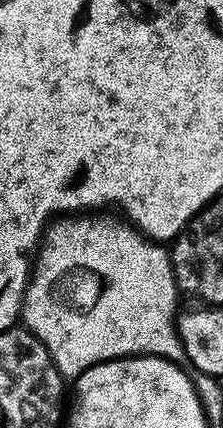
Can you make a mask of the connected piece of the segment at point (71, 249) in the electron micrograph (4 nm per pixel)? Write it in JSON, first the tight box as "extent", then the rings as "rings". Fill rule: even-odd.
{"extent":[20,214,185,378],"rings":[[[69,214],[64,218],[57,218],[46,227],[43,239],[39,245],[39,251],[35,256],[35,263],[31,268],[31,279],[25,290],[25,298],[21,301],[20,319],[24,327],[43,342],[43,346],[49,352],[53,365],[65,378],[82,376],[91,366],[103,363],[104,360],[119,360],[122,356],[135,356],[138,354],[152,354],[162,356],[164,360],[181,362],[185,360],[185,349],[181,347],[181,339],[177,337],[175,323],[175,311],[169,304],[165,304],[165,276],[167,280],[167,256],[157,252],[158,245],[146,238],[142,232],[137,231],[132,224],[124,219],[116,220],[109,214]]]}

